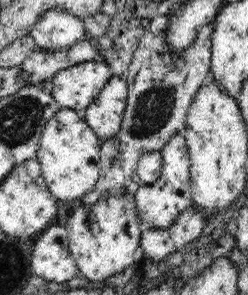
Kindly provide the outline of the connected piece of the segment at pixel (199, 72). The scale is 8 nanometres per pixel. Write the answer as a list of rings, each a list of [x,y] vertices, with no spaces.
[[[210,23],[202,28],[197,35],[198,41],[178,57],[171,53],[162,33],[158,37],[150,37],[150,33],[142,37],[126,73],[129,92],[122,129],[112,139],[101,142],[99,180],[92,192],[81,197],[80,204],[95,204],[108,194],[121,196],[126,192],[134,196],[140,185],[136,174],[139,157],[150,151],[161,151],[171,137],[184,132],[194,96],[209,81],[210,37],[214,25]]]

